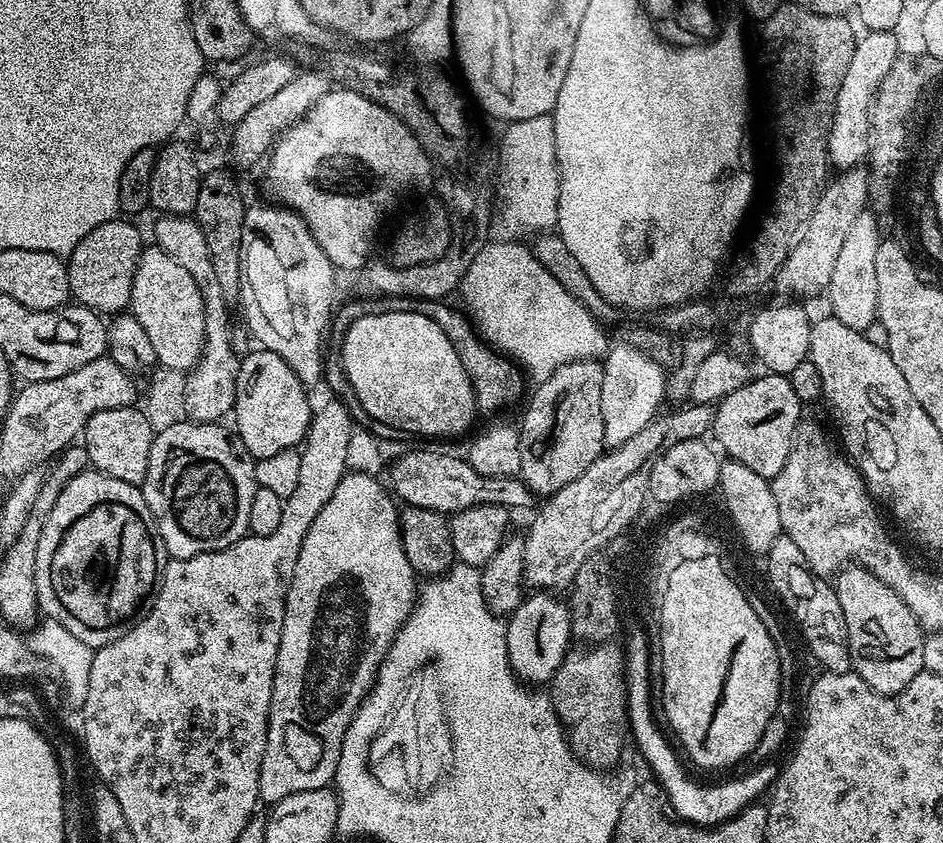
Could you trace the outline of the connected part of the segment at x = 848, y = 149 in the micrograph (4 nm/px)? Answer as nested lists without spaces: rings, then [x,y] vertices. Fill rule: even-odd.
[[[865,31],[857,39],[854,58],[850,60],[850,67],[846,70],[842,86],[838,88],[832,129],[828,132],[828,158],[833,169],[859,168],[868,159],[872,105],[877,99],[877,92],[884,76],[889,74],[890,68],[902,52],[896,35],[895,31]]]

